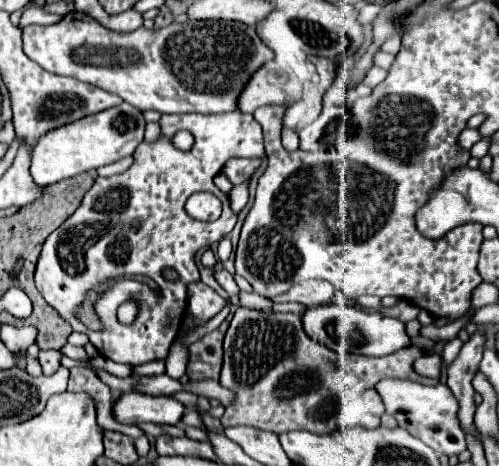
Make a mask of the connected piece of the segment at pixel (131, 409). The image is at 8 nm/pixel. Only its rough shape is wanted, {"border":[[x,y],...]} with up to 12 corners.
{"border":[[124,393],[114,401],[120,423],[176,425],[174,397]]}

